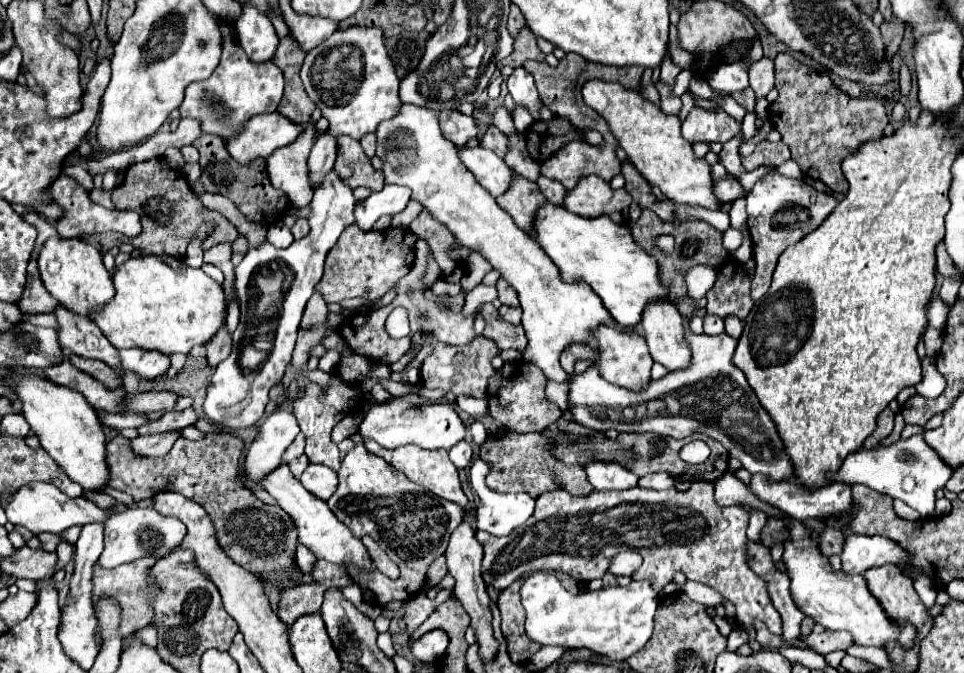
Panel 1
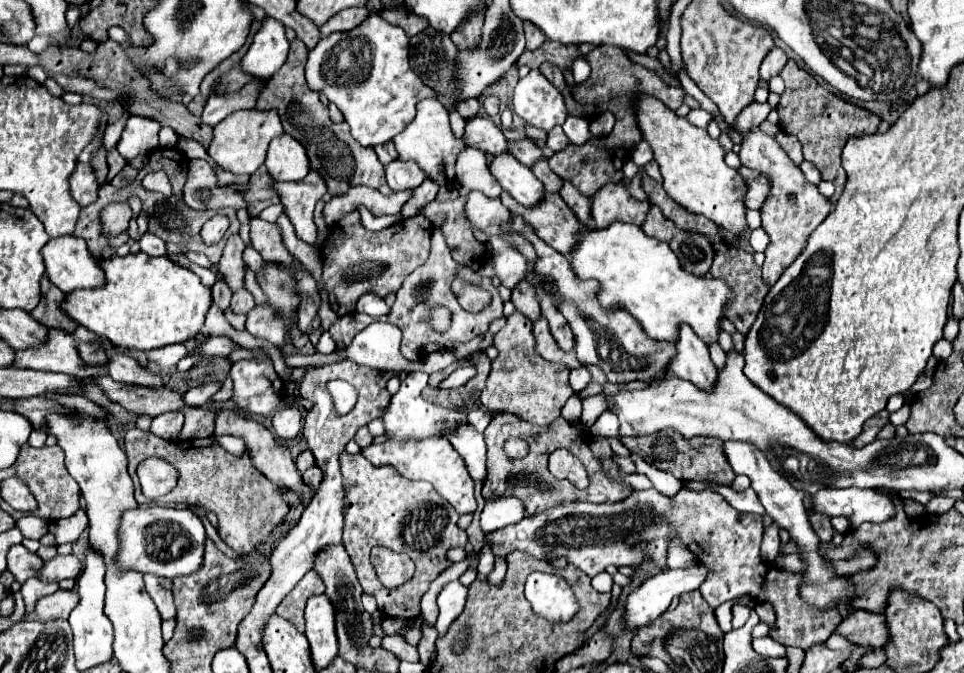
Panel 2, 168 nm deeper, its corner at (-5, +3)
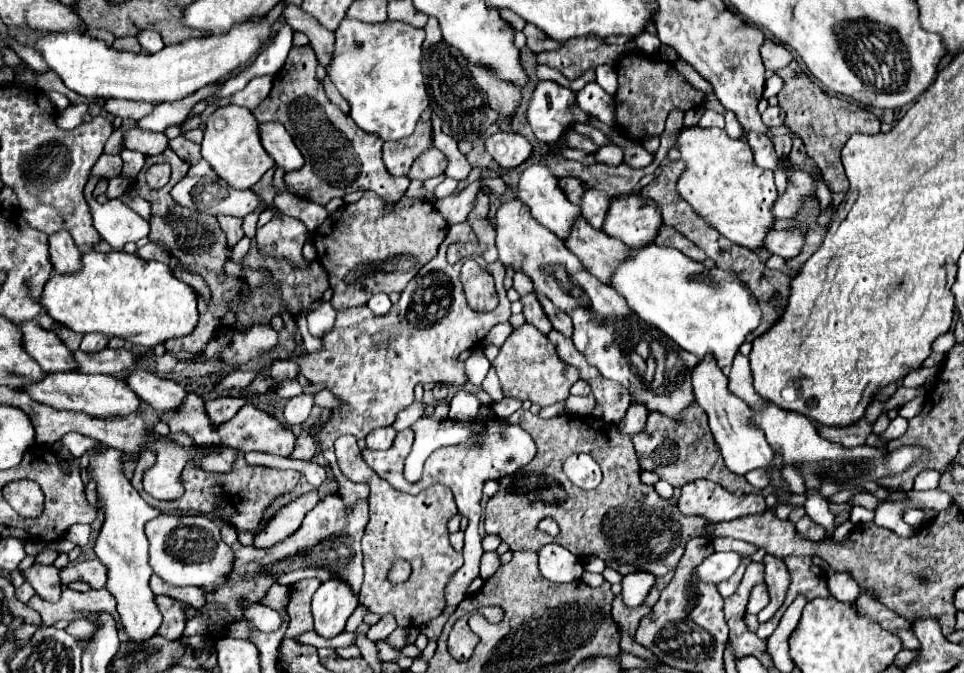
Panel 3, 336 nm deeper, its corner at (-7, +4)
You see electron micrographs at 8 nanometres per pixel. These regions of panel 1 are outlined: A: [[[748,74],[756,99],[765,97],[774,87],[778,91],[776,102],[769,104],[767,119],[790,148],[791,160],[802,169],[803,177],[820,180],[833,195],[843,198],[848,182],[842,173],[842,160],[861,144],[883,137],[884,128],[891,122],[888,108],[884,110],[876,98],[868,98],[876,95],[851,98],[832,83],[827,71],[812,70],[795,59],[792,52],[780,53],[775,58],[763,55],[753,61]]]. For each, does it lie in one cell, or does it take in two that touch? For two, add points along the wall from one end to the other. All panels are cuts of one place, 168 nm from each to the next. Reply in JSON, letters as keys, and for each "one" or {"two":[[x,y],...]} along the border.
{"A":{"two":[[773,58],[774,72],[775,86]]}}

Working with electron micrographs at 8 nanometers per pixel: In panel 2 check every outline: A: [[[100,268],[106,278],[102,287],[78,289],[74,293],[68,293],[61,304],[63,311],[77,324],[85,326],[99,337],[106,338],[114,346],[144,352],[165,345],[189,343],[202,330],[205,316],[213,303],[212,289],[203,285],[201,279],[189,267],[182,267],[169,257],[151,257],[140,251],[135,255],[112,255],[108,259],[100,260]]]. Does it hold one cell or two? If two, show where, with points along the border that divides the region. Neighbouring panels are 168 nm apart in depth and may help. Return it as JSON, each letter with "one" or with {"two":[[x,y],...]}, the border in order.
{"A":"one"}

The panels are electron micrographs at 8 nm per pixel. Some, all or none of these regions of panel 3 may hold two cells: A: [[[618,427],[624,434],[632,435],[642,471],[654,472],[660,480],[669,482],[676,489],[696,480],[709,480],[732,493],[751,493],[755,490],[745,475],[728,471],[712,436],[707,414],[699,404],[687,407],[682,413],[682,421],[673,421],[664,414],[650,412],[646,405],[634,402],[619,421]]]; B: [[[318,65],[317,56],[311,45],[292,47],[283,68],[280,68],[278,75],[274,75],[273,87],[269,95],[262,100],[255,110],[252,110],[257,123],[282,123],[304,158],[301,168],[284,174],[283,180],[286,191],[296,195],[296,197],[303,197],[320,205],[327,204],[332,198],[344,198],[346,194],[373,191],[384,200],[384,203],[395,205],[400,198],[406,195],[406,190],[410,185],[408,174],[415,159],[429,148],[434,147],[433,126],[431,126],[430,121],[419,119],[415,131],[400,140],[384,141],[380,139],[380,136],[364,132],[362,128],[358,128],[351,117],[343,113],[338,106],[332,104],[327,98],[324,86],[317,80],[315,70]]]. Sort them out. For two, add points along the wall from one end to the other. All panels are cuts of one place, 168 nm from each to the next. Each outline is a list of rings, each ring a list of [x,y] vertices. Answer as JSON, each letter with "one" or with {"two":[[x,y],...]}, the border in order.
{"A":{"two":[[650,412],[642,429],[632,435]]},"B":{"two":[[384,141],[381,147],[381,159],[386,169],[392,175],[407,177]]}}

